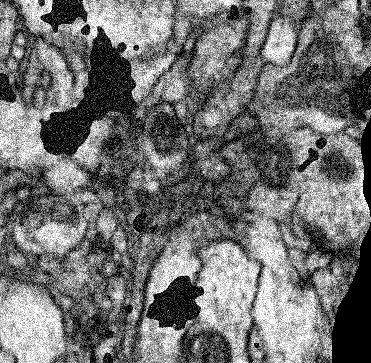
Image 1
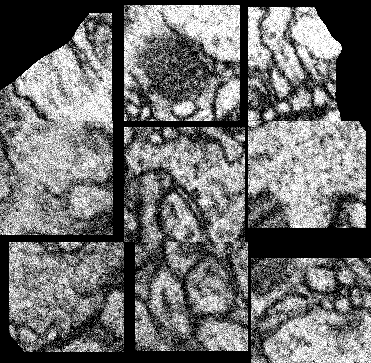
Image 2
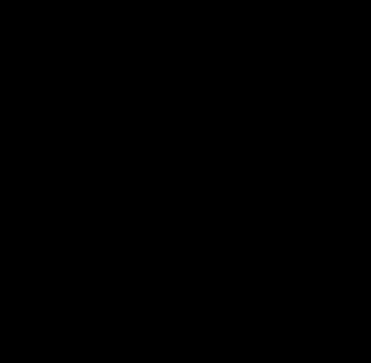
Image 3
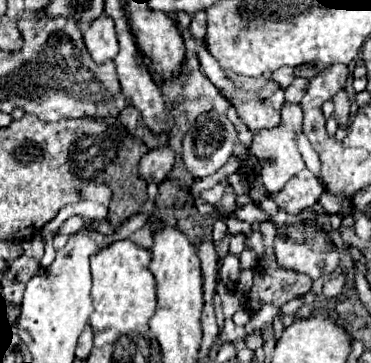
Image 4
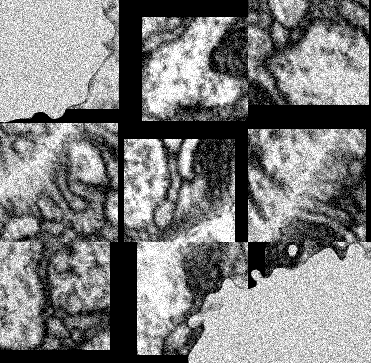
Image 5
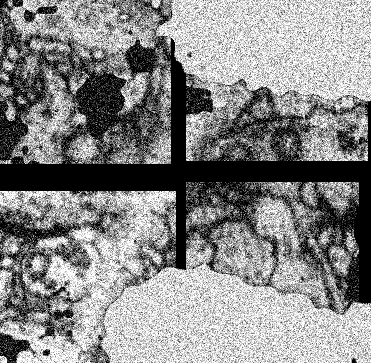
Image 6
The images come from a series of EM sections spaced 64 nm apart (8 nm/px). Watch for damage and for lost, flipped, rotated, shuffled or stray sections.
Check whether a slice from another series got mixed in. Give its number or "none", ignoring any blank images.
5

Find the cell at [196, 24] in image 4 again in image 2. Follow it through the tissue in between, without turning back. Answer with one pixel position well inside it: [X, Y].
[262, 190]

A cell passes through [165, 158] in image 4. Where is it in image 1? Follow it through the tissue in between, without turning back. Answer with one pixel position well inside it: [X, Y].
[215, 170]

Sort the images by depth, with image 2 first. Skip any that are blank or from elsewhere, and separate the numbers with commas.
2, 6, 1, 4

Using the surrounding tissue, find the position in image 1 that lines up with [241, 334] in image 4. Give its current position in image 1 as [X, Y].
[101, 318]

